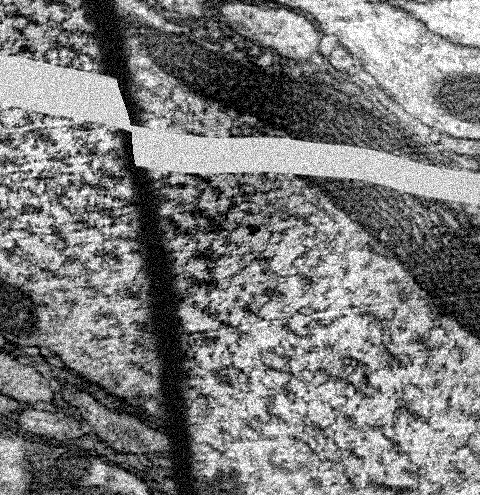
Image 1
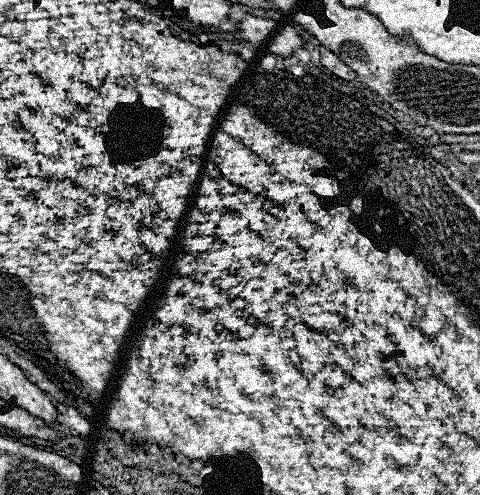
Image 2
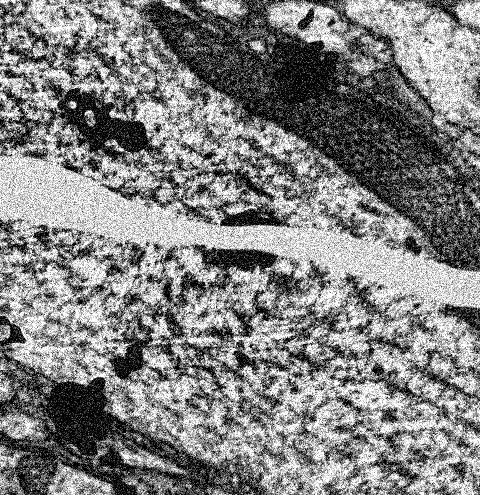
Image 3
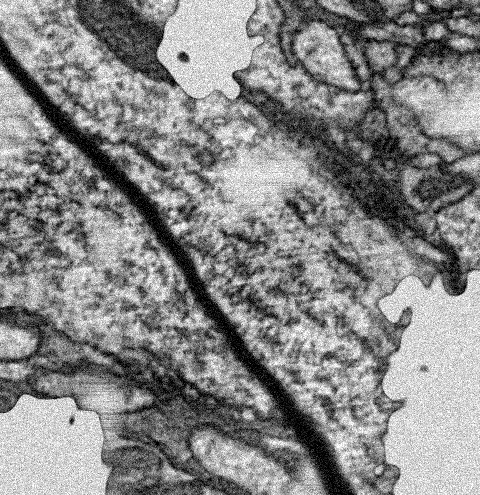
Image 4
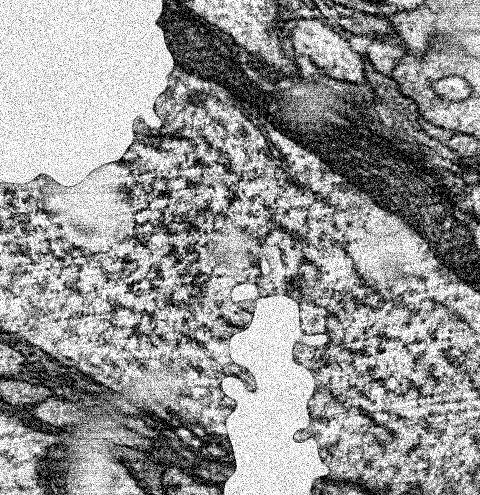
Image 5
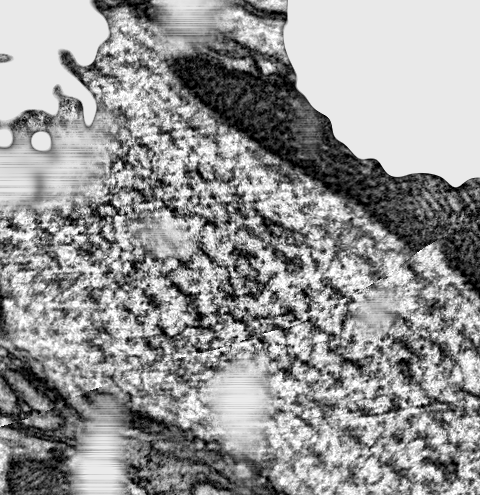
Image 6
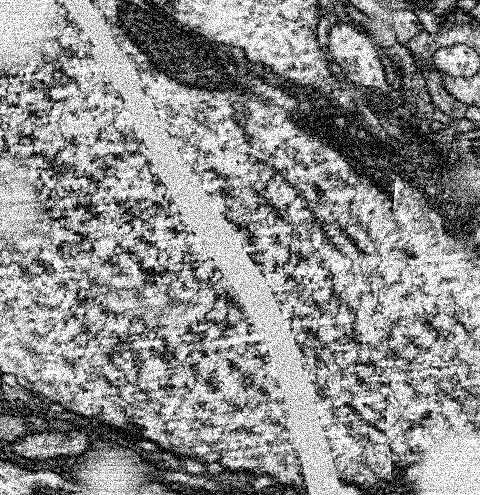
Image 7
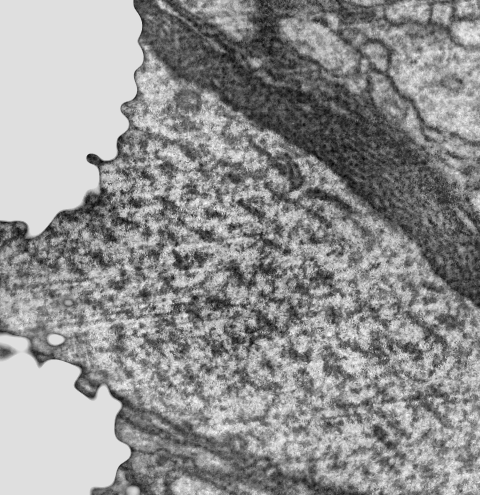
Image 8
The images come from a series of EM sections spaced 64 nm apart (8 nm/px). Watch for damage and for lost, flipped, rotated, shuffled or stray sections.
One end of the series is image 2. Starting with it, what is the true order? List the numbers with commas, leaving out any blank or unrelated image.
2, 6, 1, 3, 8, 5, 7, 4

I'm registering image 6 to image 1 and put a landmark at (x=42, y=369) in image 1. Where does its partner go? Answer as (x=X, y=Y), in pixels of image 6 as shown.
(x=0, y=361)

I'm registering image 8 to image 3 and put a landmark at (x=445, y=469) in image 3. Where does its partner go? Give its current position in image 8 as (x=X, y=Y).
(x=439, y=456)

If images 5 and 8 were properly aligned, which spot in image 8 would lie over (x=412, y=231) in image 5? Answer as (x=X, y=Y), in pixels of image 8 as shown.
(x=409, y=235)

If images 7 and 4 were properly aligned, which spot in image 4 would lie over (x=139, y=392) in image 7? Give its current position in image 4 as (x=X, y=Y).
(x=192, y=349)

